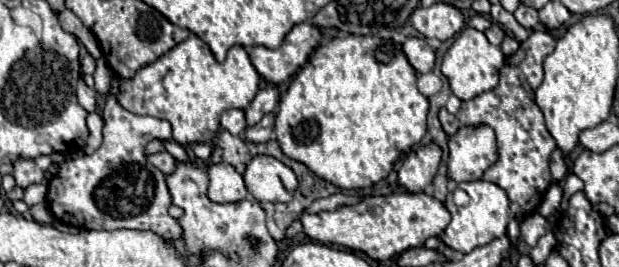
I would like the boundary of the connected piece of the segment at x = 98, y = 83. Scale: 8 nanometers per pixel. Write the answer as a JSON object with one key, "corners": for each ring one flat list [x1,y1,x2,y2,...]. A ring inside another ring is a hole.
{"corners":[[103,58,97,60,97,70,95,70,95,90,99,94,107,94,111,90,111,70]]}

